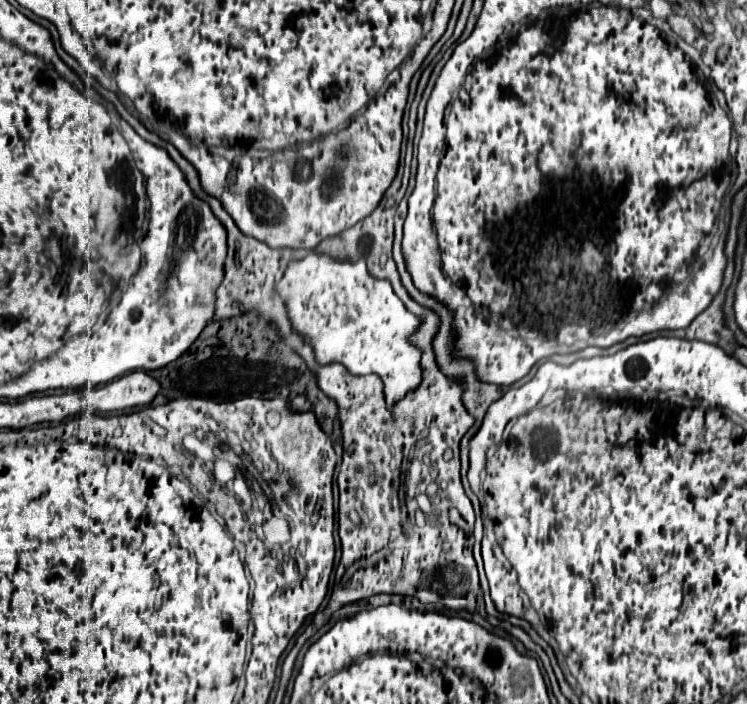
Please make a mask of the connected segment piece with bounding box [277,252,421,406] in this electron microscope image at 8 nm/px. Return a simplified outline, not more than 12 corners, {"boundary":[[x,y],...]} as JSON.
{"boundary":[[311,252],[277,292],[321,364],[419,386],[421,320],[389,280]]}

